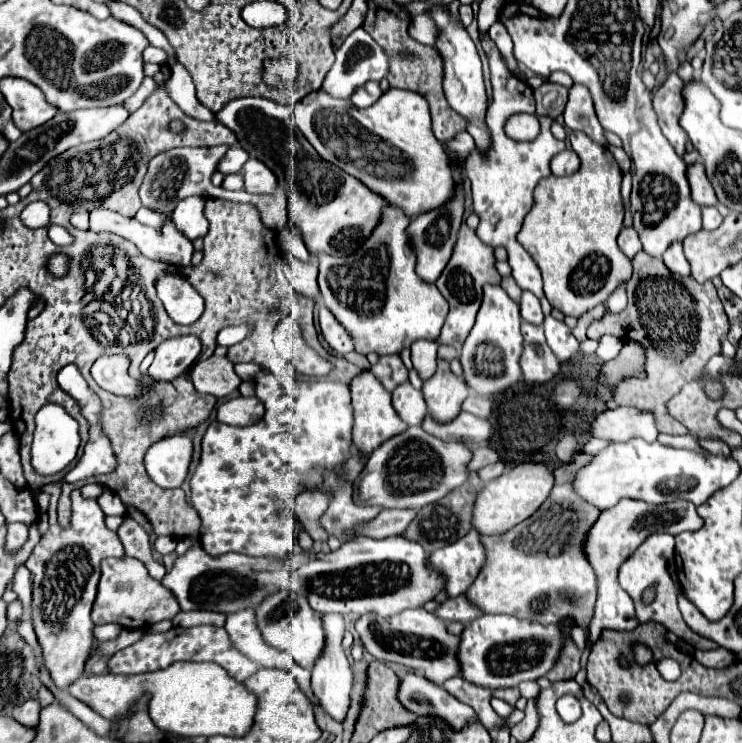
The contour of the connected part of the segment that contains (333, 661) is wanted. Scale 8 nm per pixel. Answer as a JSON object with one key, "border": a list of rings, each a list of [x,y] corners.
{"border":[[[326,614],[322,616],[322,622],[326,630],[326,650],[312,668],[312,694],[330,718],[334,718],[336,722],[344,722],[350,708],[350,690],[352,690],[352,670],[344,650],[340,648],[344,634],[344,618],[340,614]]]}

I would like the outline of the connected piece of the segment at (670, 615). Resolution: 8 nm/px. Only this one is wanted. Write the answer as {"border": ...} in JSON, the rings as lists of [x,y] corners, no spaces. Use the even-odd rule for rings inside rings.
{"border":[[[652,534],[644,540],[644,544],[618,568],[618,584],[632,596],[634,604],[638,606],[638,618],[640,622],[648,622],[648,620],[656,620],[660,624],[664,624],[666,628],[670,628],[672,634],[676,634],[680,640],[688,642],[690,646],[698,648],[698,650],[714,650],[718,648],[712,640],[692,632],[688,628],[688,624],[682,620],[682,614],[676,606],[676,592],[674,592],[674,581],[668,574],[668,562],[674,558],[674,536],[670,534]],[[654,588],[654,600],[650,604],[642,602],[642,594],[644,590]]]}

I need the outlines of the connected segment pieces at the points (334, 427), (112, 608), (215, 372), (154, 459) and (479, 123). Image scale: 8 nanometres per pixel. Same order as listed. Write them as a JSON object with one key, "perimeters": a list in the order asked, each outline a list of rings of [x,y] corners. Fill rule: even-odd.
{"perimeters":[[[[260,370],[256,376],[256,396],[260,402],[266,406],[266,414],[258,424],[252,426],[235,427],[222,422],[212,422],[204,434],[202,440],[202,458],[196,468],[196,474],[192,476],[192,506],[198,510],[202,518],[202,528],[200,528],[200,544],[202,548],[212,554],[220,556],[226,552],[242,552],[248,556],[276,556],[276,558],[288,558],[292,556],[298,540],[296,540],[296,522],[292,520],[294,514],[294,498],[296,494],[302,492],[304,484],[318,484],[322,480],[322,468],[340,468],[348,456],[352,456],[352,404],[350,404],[350,386],[340,380],[316,380],[316,382],[298,382],[298,380],[280,380],[272,376],[268,370]],[[282,396],[284,400],[292,400],[292,404],[282,408]]],[[[106,558],[102,564],[102,578],[98,584],[98,596],[92,608],[92,620],[96,624],[116,622],[124,628],[142,630],[150,628],[162,620],[172,620],[180,612],[180,604],[176,604],[176,596],[164,588],[158,580],[150,578],[144,564],[134,558]]],[[[216,354],[196,362],[190,370],[190,378],[198,392],[214,396],[228,396],[240,386],[240,378],[234,374],[234,364],[226,356]]],[[[168,436],[150,446],[144,464],[148,476],[162,488],[180,488],[188,476],[192,436]]],[[[434,6],[432,8],[432,18],[436,20],[436,24],[440,28],[440,36],[438,36],[436,48],[438,48],[438,52],[440,52],[442,60],[444,60],[444,94],[448,98],[448,104],[458,114],[468,118],[468,132],[476,140],[476,146],[488,148],[490,136],[488,136],[488,128],[484,124],[488,98],[486,98],[486,90],[484,90],[482,64],[480,64],[480,56],[476,52],[476,46],[470,40],[468,32],[464,28],[460,28],[458,24],[454,24],[452,18],[446,14],[446,10],[442,6]]]]}

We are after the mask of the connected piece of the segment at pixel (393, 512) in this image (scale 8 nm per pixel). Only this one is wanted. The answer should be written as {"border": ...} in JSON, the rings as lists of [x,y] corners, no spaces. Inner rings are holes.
{"border":[[[388,508],[382,510],[380,516],[364,526],[358,528],[358,534],[370,536],[370,538],[386,538],[386,536],[394,536],[394,534],[404,534],[404,528],[408,528],[408,524],[416,518],[418,510],[398,510],[398,508]]]}

